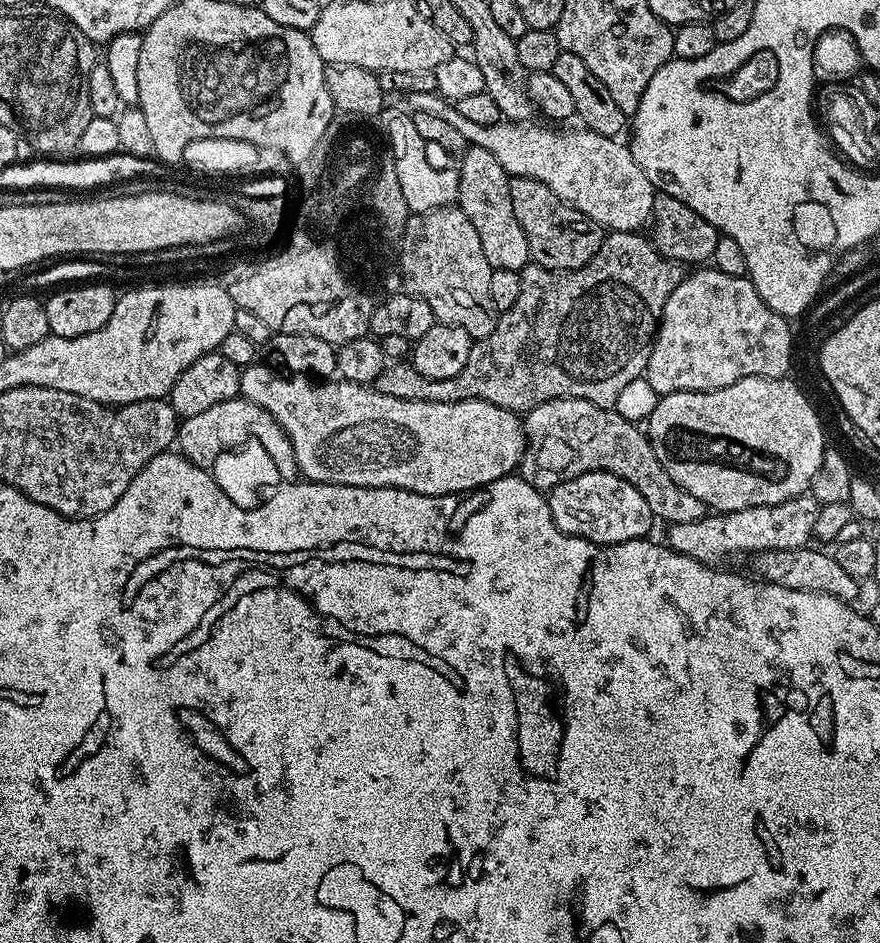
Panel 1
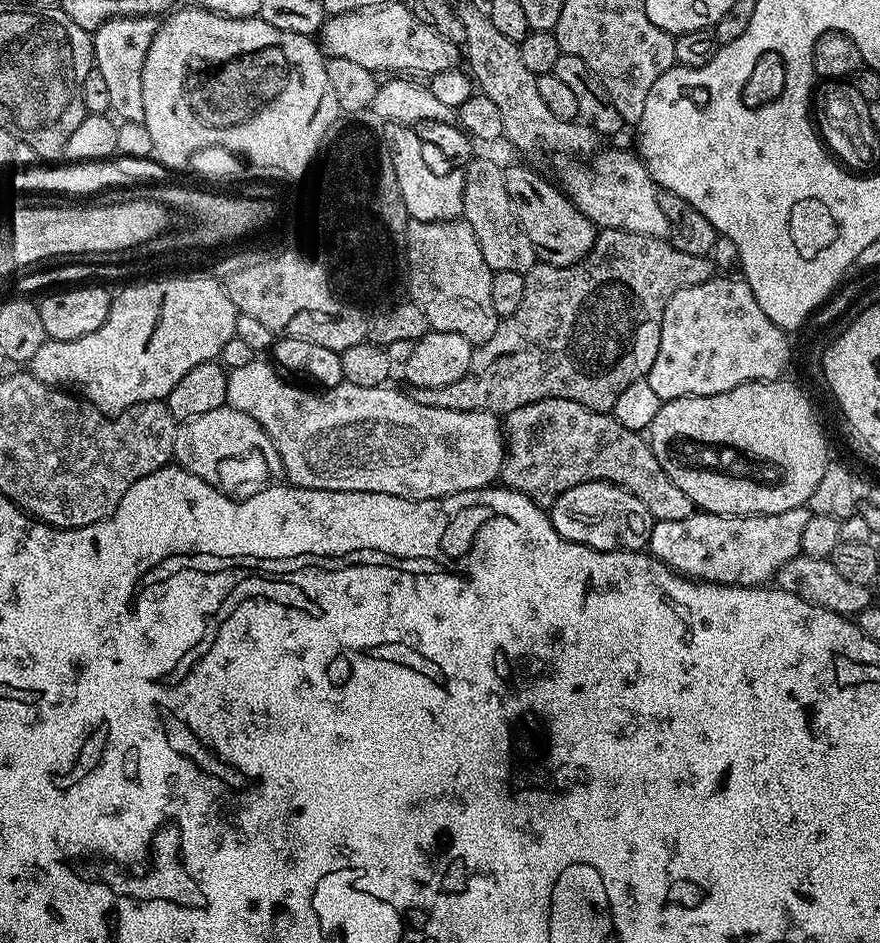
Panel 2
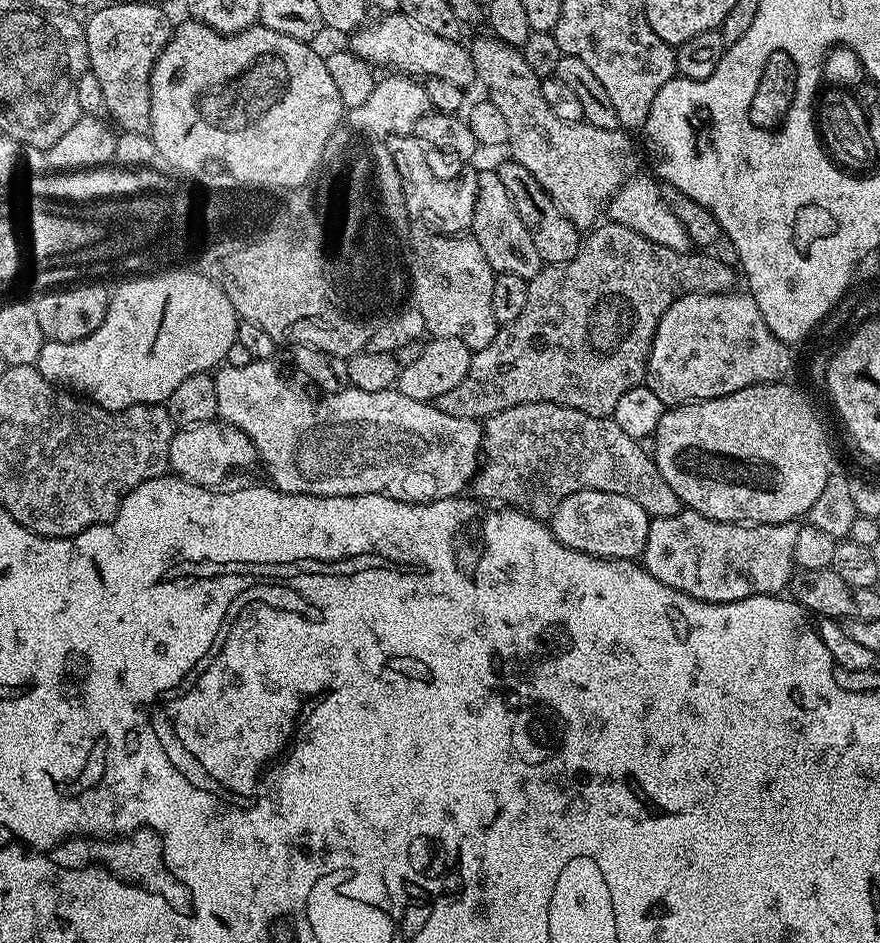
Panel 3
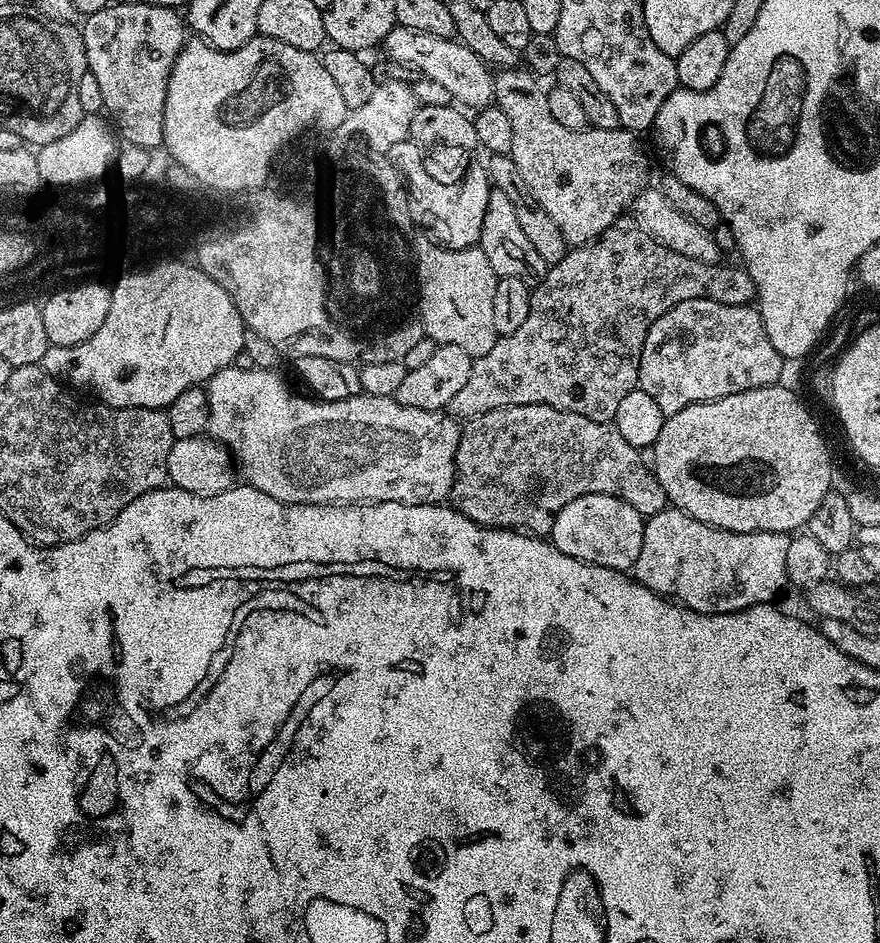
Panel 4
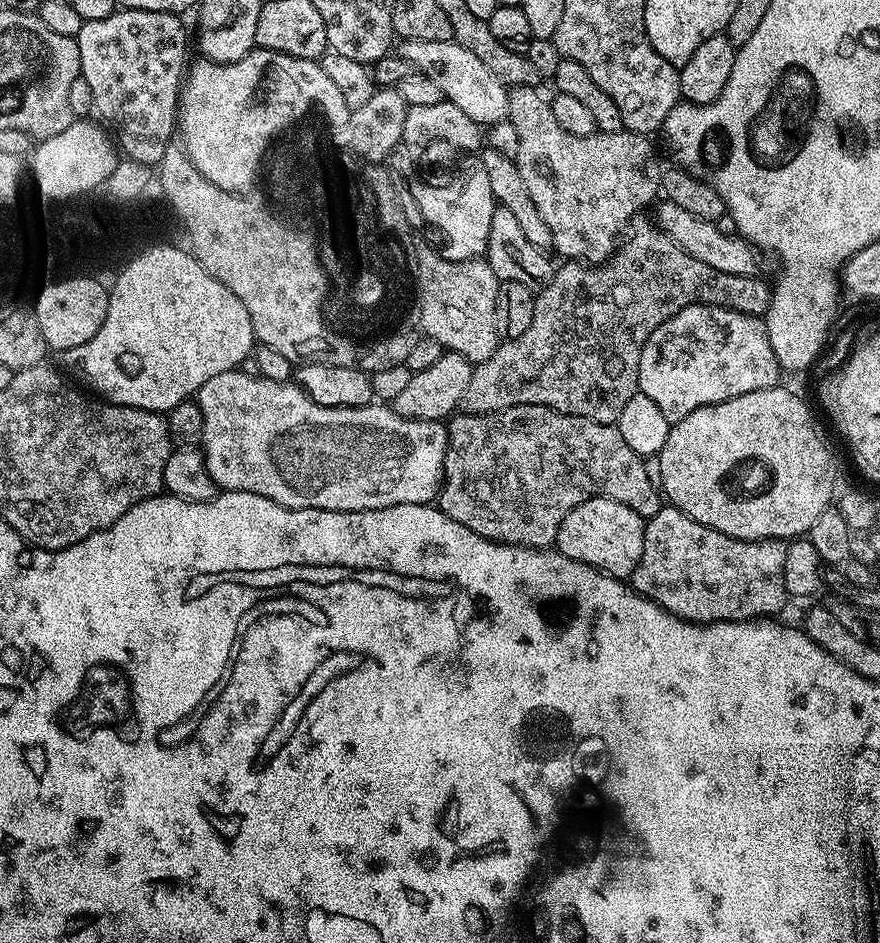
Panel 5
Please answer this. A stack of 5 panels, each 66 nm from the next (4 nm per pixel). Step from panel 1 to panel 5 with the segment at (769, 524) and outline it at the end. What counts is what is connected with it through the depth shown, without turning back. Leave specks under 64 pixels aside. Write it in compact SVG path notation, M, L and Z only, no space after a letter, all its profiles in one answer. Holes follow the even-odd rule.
M662 506L658 514L647 517L642 558L632 571L630 586L691 624L772 618L786 601L782 565L787 549L782 540L735 540L694 522L682 510Z

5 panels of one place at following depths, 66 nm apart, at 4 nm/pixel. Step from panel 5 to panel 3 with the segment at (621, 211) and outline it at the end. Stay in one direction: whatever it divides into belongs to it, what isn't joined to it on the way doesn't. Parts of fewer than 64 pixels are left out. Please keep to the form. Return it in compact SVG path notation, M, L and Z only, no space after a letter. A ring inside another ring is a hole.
M485 34L470 44L470 51L476 80L484 83L487 99L492 100L506 117L506 127L510 130L507 147L512 148L511 159L534 174L542 190L546 190L558 210L562 210L576 228L591 229L601 219L612 195L629 179L628 159L632 156L629 133L615 128L602 130L587 122L562 122L562 118L557 118L550 106L546 106L546 98L542 98L541 77L526 66L521 49Z

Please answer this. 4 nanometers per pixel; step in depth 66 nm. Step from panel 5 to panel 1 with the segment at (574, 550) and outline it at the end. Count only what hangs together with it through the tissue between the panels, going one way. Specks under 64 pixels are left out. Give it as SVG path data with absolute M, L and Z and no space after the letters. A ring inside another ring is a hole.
M583 472L554 485L547 497L550 514L562 531L571 536L586 538L597 546L643 540L651 533L648 531L654 525L650 506L646 506L646 498L642 498L642 494L638 494L638 490L634 490L634 486L630 486L630 482L618 474Z

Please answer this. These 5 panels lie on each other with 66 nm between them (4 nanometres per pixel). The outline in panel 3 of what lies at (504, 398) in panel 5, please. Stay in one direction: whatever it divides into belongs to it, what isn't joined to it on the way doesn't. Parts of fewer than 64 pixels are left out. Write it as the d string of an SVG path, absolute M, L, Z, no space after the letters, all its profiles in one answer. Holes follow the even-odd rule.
M597 223L587 233L578 254L574 258L570 258L570 262L550 264L541 267L540 272L534 274L534 278L528 281L526 310L522 310L522 314L518 314L518 318L514 318L514 322L497 327L490 346L473 351L470 370L466 374L466 378L462 378L462 382L458 382L458 386L454 386L454 390L439 396L434 401L435 406L438 410L442 410L442 414L450 414L454 418L466 418L477 422L519 404L565 404L568 408L577 408L591 416L611 417L618 406L618 398L622 398L622 394L626 394L626 390L637 387L644 380L644 371L648 368L648 351L652 348L652 339L664 311L675 300L691 292L731 292L737 287L736 276L738 280L738 272L735 267L720 262L713 254L693 254L692 252L670 250L666 246L658 246L654 242L650 242L650 238L642 238L642 234L621 224Z

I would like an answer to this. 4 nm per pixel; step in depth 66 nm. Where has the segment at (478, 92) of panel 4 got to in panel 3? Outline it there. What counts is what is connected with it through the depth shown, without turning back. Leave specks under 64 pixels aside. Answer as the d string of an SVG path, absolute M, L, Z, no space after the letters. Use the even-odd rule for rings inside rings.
M385 14L375 22L357 28L351 33L350 40L350 51L373 66L389 64L392 67L389 69L416 78L446 78L446 82L454 82L454 86L462 89L467 89L468 83L476 80L472 53L465 45L463 48L463 43L438 38L438 34L430 34L426 26L418 26L418 22L399 14Z

